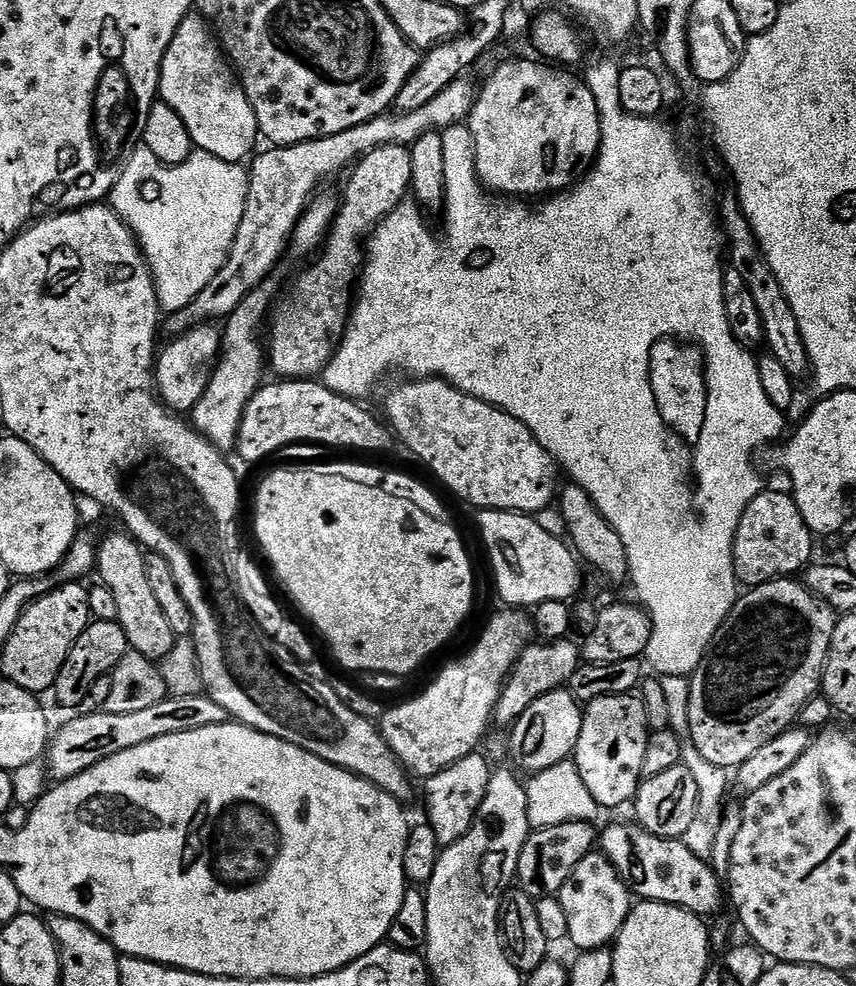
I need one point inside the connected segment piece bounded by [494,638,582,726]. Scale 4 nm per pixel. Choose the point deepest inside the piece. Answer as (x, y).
(547, 666)

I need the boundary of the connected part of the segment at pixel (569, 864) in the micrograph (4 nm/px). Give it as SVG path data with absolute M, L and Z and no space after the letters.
M589 821L562 822L562 826L546 826L528 833L526 846L522 846L522 858L518 858L516 880L519 891L526 893L533 900L541 900L543 896L556 896L570 874L574 874L574 866L582 862L597 847L598 832L592 829Z

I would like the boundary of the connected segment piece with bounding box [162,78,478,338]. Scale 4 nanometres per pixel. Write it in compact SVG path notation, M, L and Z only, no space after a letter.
M461 78L450 82L450 86L446 86L446 90L438 94L438 98L430 98L430 102L422 106L422 110L375 116L350 130L342 130L342 134L334 134L321 140L307 140L301 144L272 146L267 149L269 152L262 153L260 157L257 155L250 164L242 222L238 226L238 234L222 270L218 270L218 274L210 278L210 286L206 286L202 294L198 294L182 310L171 313L163 321L163 335L166 334L165 337L168 338L181 336L183 332L189 332L199 324L223 321L234 310L238 310L240 303L267 281L264 279L275 268L280 255L286 252L294 226L307 208L308 201L317 195L321 187L319 184L323 180L330 179L343 168L351 169L356 161L378 146L410 146L428 132L464 124L472 115L472 107L478 95L478 84L468 79Z

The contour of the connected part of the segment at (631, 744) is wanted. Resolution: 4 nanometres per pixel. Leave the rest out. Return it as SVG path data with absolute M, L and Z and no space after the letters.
M639 695L607 696L587 701L574 763L578 774L582 774L582 782L586 782L586 790L594 794L594 802L601 809L620 808L635 801L644 776L642 758L646 758L649 735L646 710Z

